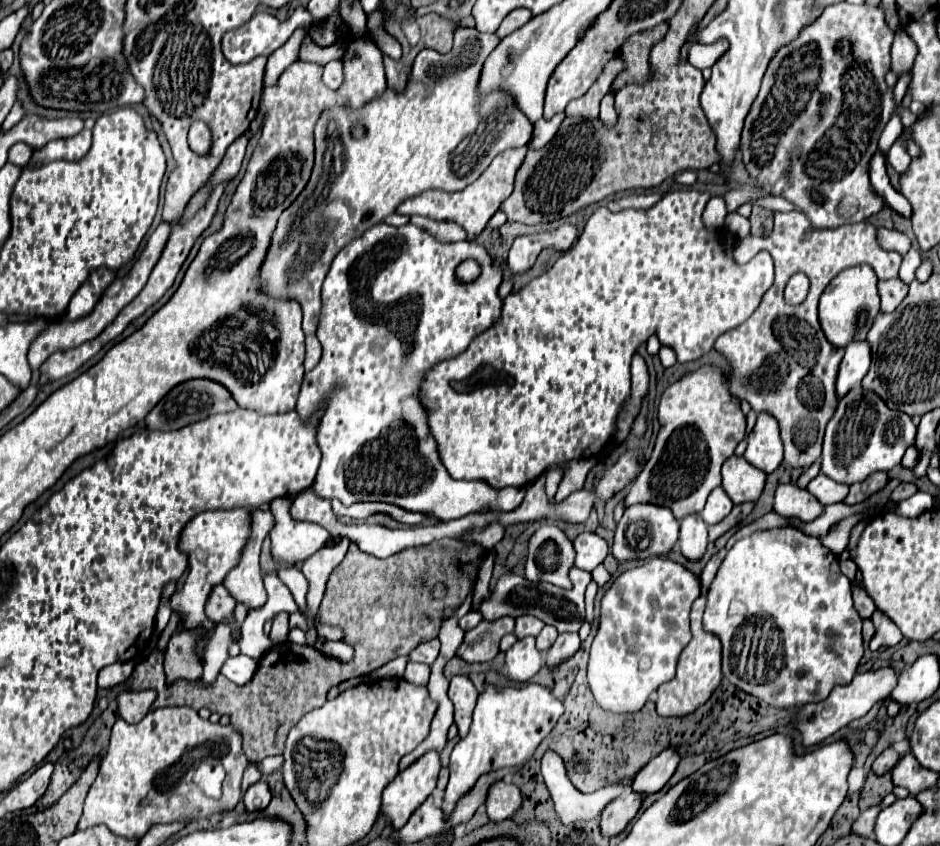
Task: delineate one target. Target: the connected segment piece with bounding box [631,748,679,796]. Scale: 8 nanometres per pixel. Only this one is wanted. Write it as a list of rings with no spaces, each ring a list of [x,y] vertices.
[[[673,748],[663,750],[635,776],[635,780],[631,784],[633,792],[639,796],[651,796],[651,794],[659,792],[667,784],[667,780],[673,776],[677,764],[679,764],[677,752]]]

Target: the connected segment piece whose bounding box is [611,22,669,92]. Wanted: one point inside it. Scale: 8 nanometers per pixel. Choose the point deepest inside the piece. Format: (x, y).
(635, 52)

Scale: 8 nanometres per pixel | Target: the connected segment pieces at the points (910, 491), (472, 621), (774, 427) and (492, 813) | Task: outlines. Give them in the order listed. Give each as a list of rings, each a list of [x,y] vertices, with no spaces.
[[[901,482],[901,484],[899,484],[895,490],[893,490],[893,494],[891,494],[891,500],[895,500],[895,502],[899,502],[899,500],[905,500],[905,498],[913,496],[917,490],[919,490],[919,488],[917,488],[913,482]]]
[[[470,610],[465,616],[459,620],[459,626],[468,631],[473,629],[482,621],[482,615],[478,611]]]
[[[757,414],[757,424],[747,436],[745,460],[763,472],[773,472],[783,462],[783,444],[779,438],[779,424],[771,414]]]
[[[495,782],[495,786],[491,786],[491,790],[487,792],[485,808],[493,822],[511,818],[519,806],[521,806],[521,792],[515,784]]]

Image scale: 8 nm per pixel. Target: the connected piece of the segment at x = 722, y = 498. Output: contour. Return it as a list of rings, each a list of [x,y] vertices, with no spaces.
[[[717,486],[717,488],[709,494],[709,500],[707,500],[707,504],[705,504],[701,516],[703,516],[703,520],[705,520],[707,524],[717,524],[717,522],[721,522],[721,520],[731,512],[731,508],[733,508],[731,498],[727,498],[725,490],[723,490],[721,486]]]

